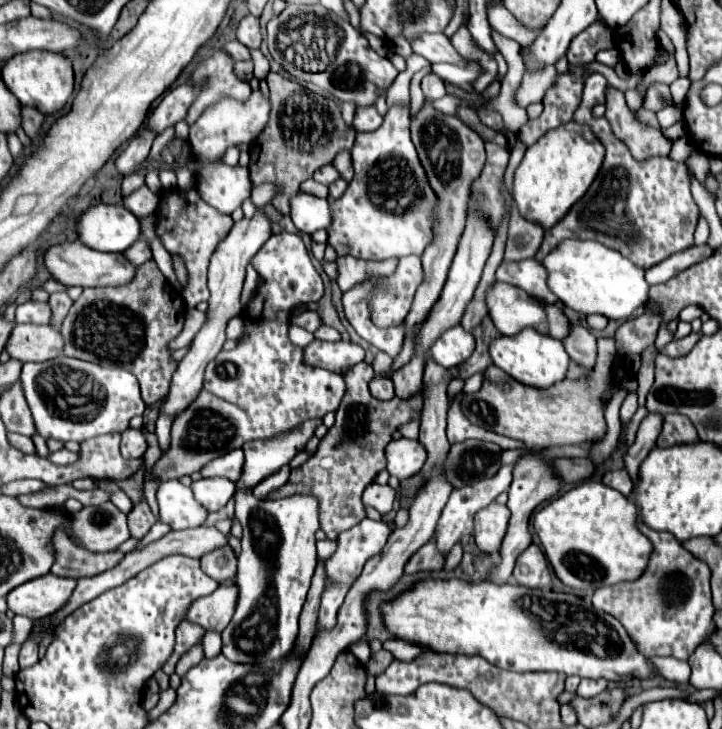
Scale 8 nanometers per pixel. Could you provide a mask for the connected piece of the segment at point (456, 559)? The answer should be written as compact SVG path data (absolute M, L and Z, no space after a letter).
M460 543L456 544L449 552L443 569L447 572L454 570L461 562L463 553L462 545Z

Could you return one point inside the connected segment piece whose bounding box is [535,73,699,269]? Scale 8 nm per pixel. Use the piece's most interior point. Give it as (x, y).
(645, 211)

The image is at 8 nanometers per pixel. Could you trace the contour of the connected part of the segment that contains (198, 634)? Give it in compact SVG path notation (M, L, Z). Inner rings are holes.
M183 619L183 623L179 623L179 627L177 627L177 643L175 643L173 657L171 657L171 661L165 663L163 671L167 675L173 675L175 673L175 665L181 659L181 655L185 655L193 645L201 643L203 635L205 635L205 629L203 627L199 627L197 623L187 621L187 619Z

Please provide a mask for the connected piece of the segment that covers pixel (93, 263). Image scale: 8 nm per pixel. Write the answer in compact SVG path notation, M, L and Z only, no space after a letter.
M65 241L59 245L51 245L43 255L43 263L45 263L47 271L51 273L51 277L65 287L73 287L73 285L79 285L79 287L123 285L123 283L133 279L133 271L135 271L135 267L123 255L95 251L87 245L83 245L81 241Z

